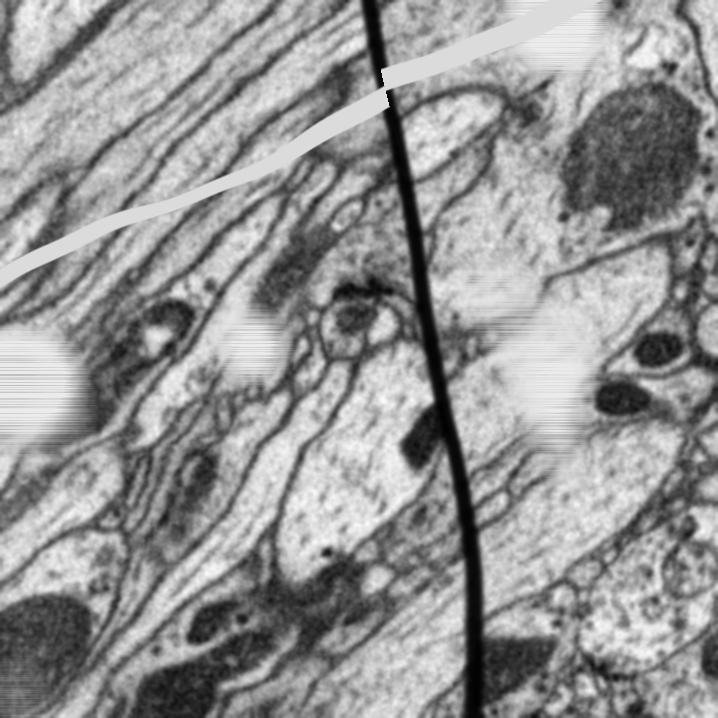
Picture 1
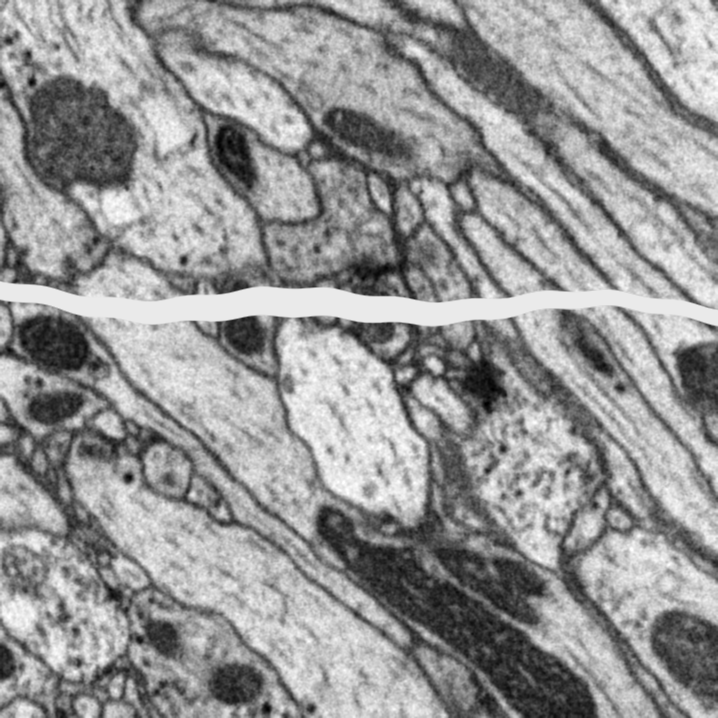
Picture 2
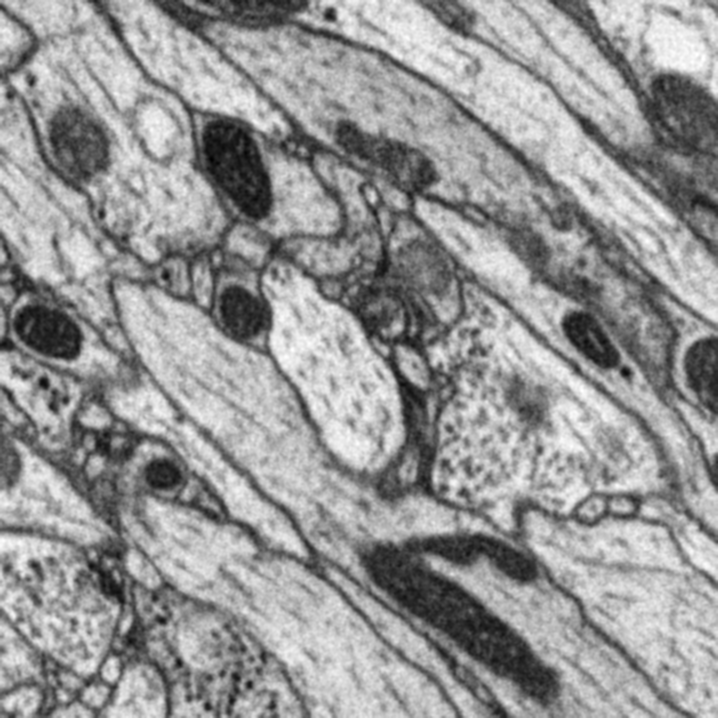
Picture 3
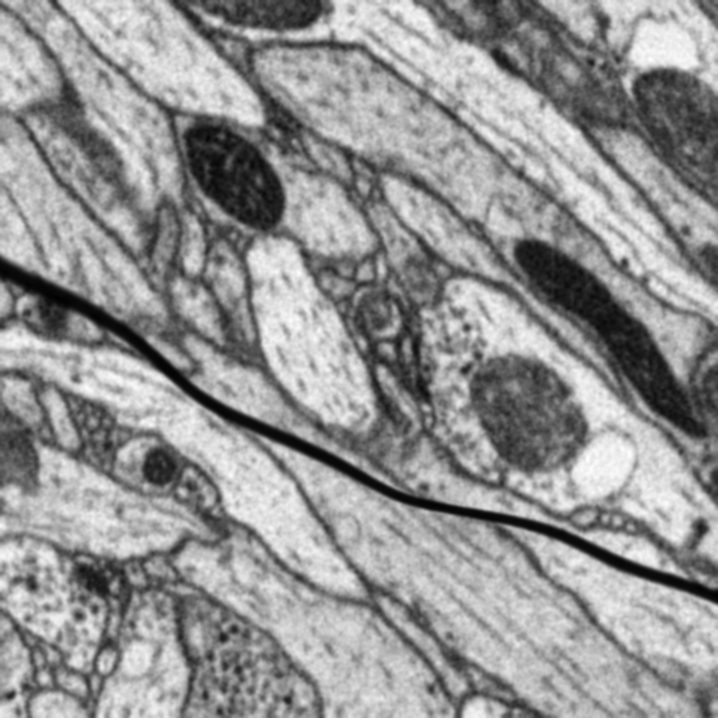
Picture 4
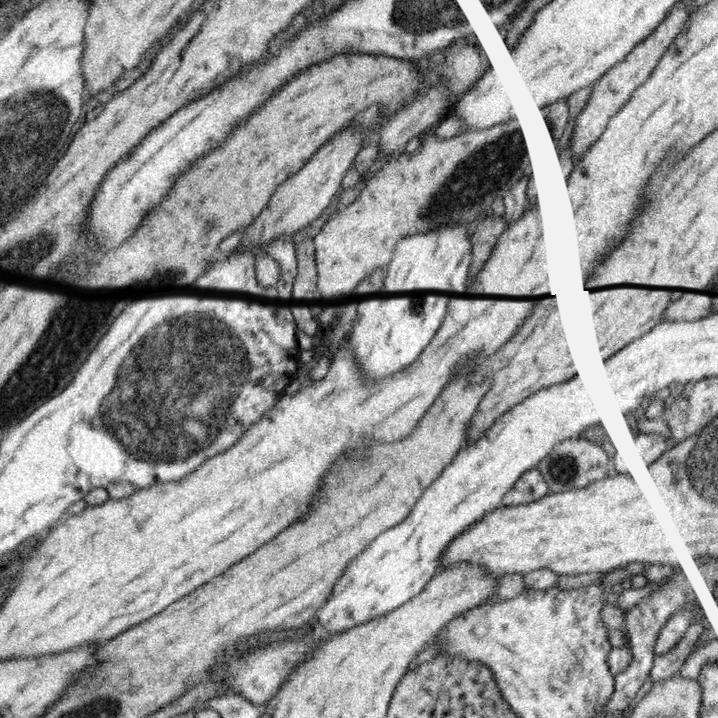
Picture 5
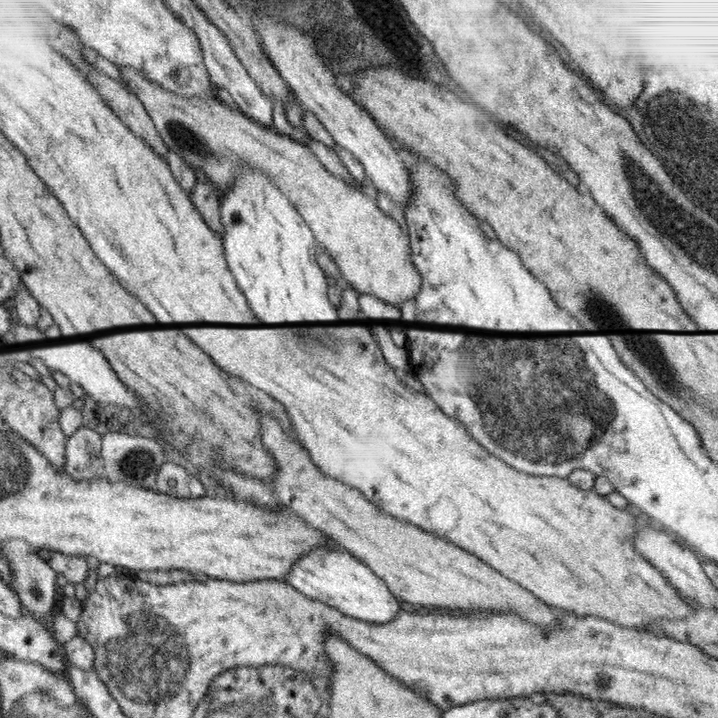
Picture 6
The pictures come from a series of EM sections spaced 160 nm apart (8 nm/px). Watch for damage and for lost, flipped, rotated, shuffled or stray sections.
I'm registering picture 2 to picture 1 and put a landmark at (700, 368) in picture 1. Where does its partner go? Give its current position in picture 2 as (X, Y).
(16, 365)

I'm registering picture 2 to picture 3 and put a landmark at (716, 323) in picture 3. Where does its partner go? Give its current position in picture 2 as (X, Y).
(716, 331)

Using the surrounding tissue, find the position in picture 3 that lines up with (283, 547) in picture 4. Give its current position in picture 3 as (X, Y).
(277, 559)

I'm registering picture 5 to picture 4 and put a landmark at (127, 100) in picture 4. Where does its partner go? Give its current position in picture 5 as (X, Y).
(593, 97)

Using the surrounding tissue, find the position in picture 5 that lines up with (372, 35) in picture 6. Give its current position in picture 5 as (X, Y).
(343, 35)

